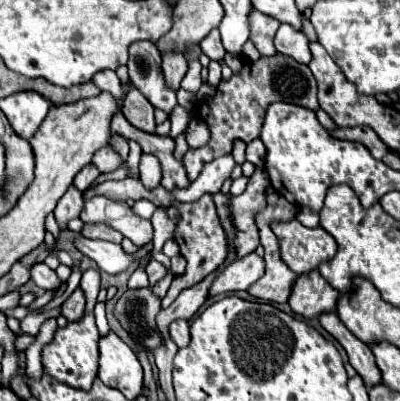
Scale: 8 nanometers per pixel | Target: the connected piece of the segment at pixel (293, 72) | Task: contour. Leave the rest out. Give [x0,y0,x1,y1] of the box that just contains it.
[183,53,319,181]

